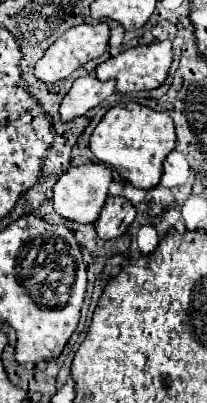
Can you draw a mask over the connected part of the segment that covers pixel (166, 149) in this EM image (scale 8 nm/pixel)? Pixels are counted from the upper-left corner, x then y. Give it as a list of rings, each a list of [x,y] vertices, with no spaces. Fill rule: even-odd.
[[[139,103],[115,105],[109,109],[91,135],[91,153],[113,167],[123,181],[139,189],[153,189],[163,173],[163,159],[175,149],[175,125],[167,113],[153,111]]]

